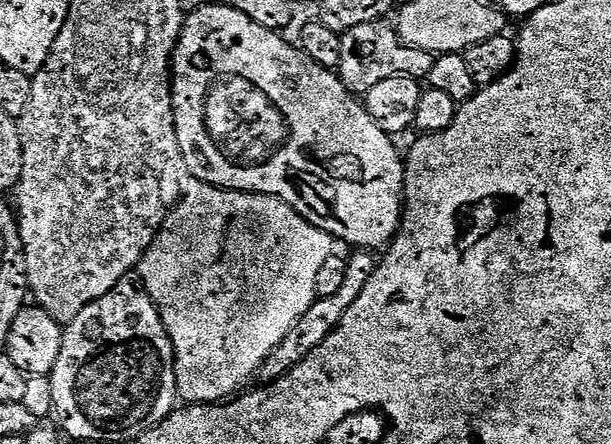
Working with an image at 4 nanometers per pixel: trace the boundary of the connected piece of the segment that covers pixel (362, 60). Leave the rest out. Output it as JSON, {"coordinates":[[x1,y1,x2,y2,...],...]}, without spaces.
{"coordinates":[[385,19,373,20,364,26,356,26,352,30,341,33,342,62,340,68,347,77,351,76,351,80,348,80,351,89,371,88,376,86,376,82,393,76,425,78,432,70,436,59,435,53,410,49,402,44,398,37,397,27,393,23,386,23,390,22]]}

